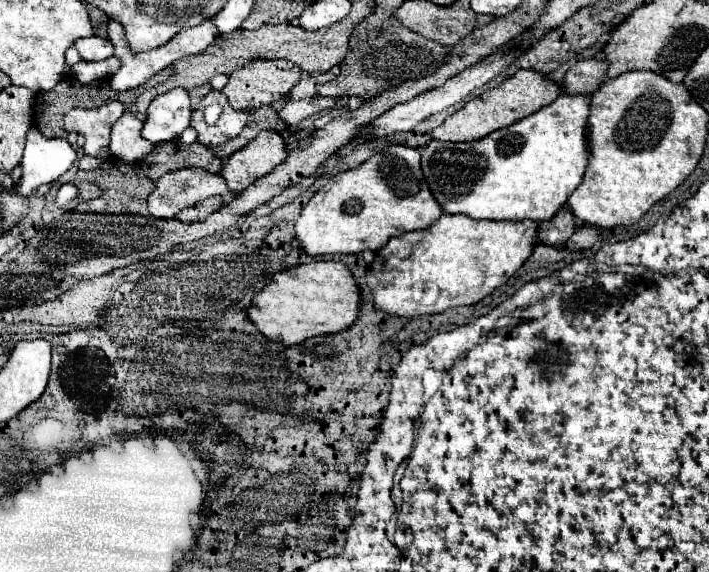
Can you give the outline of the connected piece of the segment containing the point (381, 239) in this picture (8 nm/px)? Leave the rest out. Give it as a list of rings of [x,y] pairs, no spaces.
[[[387,147],[357,169],[337,173],[303,207],[295,233],[309,255],[347,255],[365,249],[377,251],[391,237],[427,229],[443,215],[439,201],[421,175],[421,157],[411,147]]]

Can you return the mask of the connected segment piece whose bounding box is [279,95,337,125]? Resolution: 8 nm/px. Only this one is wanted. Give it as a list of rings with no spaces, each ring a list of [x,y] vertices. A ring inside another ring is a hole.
[[[315,95],[311,99],[301,99],[301,101],[287,101],[285,107],[279,111],[279,115],[283,117],[283,121],[287,121],[287,125],[297,125],[311,115],[317,115],[325,109],[331,109],[335,105],[335,101],[337,99],[321,97],[321,95]]]

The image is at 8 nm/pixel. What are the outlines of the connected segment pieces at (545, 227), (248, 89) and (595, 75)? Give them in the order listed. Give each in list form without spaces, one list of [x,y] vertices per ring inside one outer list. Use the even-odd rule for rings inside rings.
[[[569,207],[557,213],[551,221],[539,223],[539,243],[545,245],[563,245],[575,233],[575,215]]]
[[[275,59],[275,61],[253,61],[247,63],[243,69],[237,69],[235,73],[229,75],[229,83],[221,89],[231,107],[235,111],[251,111],[259,109],[263,105],[273,105],[275,101],[283,99],[301,79],[301,69],[285,59]]]
[[[581,59],[565,75],[565,93],[569,95],[593,95],[605,81],[609,69],[607,61],[601,59]]]

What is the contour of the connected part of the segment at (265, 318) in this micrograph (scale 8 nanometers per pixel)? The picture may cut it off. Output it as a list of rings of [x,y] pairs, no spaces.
[[[317,261],[273,275],[267,289],[255,295],[249,317],[267,339],[289,347],[317,335],[347,331],[357,321],[359,305],[361,291],[349,267],[343,261]]]

